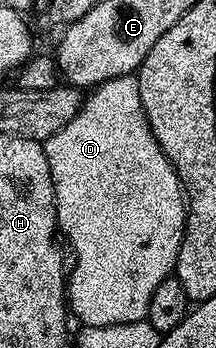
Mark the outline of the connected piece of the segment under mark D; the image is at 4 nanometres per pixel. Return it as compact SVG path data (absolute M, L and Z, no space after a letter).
M136 74L120 75L84 96L79 113L59 133L44 140L53 178L60 234L73 246L77 260L67 275L67 307L87 327L140 323L151 305L151 293L174 274L185 232L187 200L181 178L155 141L139 97Z

